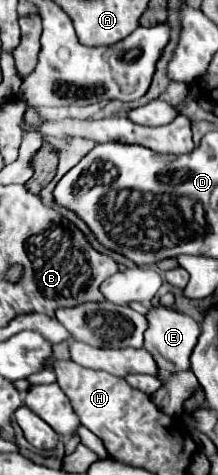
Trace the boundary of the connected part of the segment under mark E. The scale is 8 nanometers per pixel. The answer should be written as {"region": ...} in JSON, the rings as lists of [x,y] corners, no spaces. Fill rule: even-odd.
{"region":[[[156,304],[148,308],[148,314],[146,314],[146,320],[148,320],[148,330],[146,330],[146,342],[144,342],[144,348],[148,348],[158,366],[168,370],[168,372],[180,372],[180,370],[188,370],[190,368],[190,354],[198,342],[198,336],[200,336],[200,326],[194,318],[190,318],[188,314],[182,314],[174,308],[168,308],[164,304]]]}

